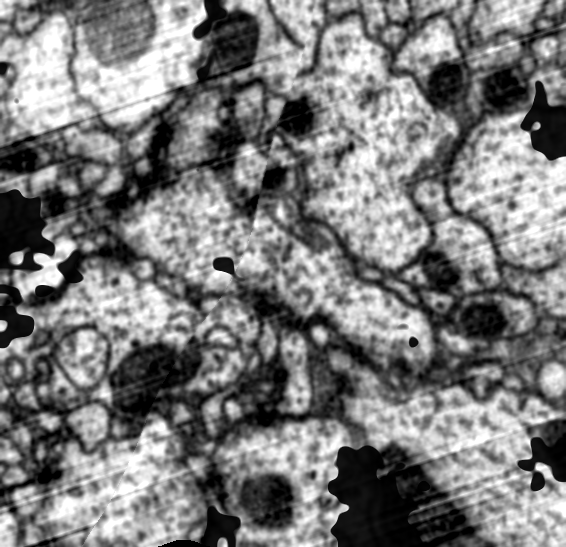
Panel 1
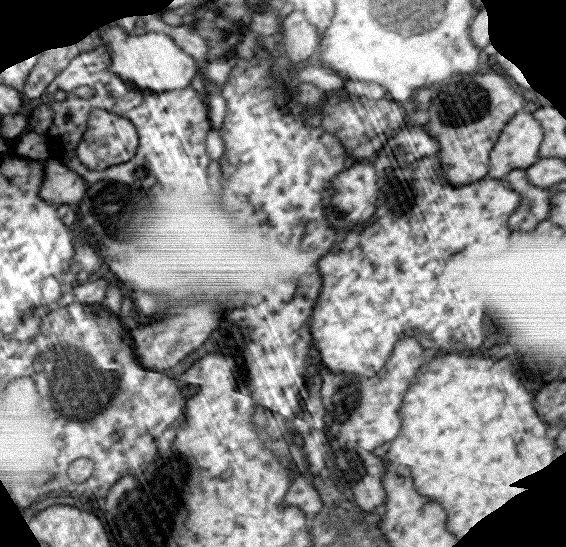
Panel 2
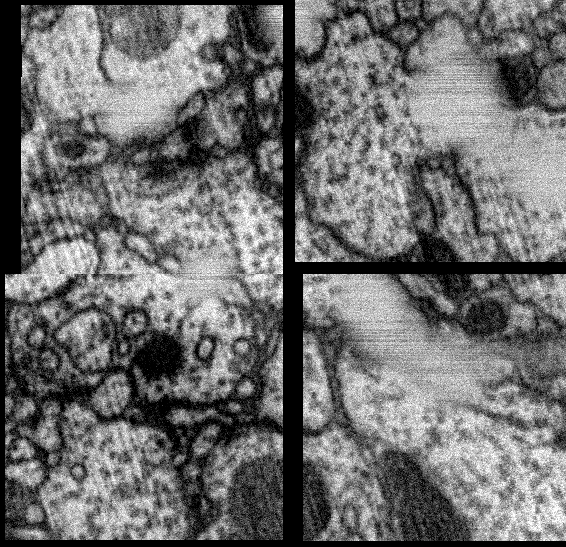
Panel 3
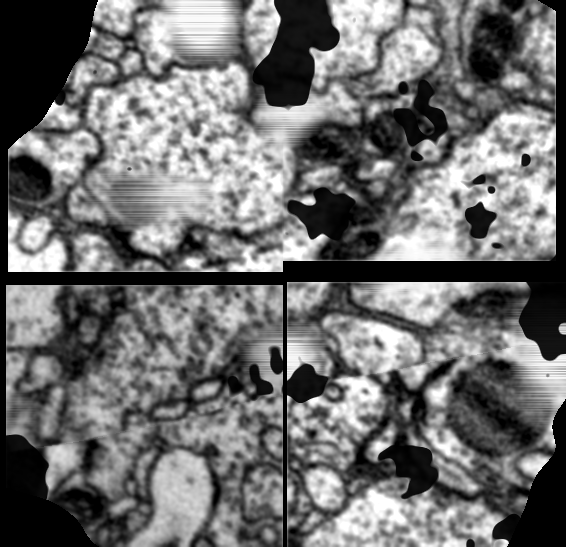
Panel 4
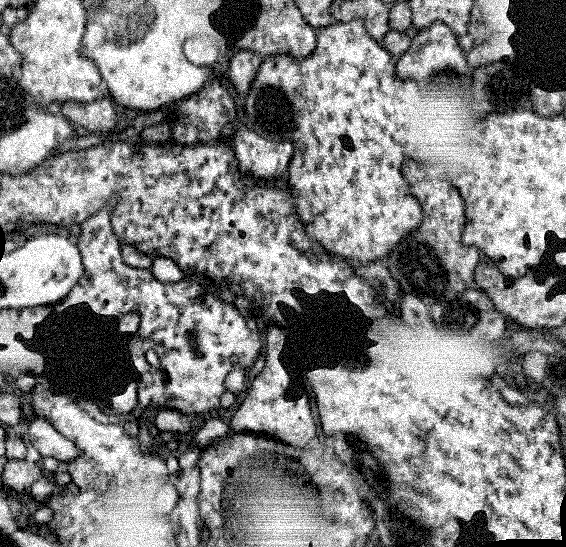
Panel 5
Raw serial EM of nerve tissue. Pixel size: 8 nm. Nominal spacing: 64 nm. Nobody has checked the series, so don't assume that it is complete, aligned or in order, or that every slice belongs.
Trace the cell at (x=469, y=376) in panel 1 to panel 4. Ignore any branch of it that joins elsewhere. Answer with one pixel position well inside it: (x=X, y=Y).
(x=432, y=149)

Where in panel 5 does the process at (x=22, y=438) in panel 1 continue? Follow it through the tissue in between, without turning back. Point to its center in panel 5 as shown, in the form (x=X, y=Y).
(x=6, y=409)

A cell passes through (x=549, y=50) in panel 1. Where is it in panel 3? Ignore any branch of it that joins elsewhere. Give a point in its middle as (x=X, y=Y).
(x=561, y=45)

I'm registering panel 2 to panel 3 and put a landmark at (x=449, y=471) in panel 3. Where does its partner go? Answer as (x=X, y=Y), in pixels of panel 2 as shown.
(x=197, y=508)

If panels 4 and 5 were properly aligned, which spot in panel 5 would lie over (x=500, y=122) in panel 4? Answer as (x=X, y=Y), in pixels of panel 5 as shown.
(x=529, y=414)

